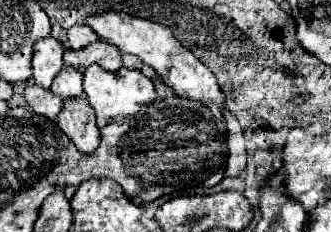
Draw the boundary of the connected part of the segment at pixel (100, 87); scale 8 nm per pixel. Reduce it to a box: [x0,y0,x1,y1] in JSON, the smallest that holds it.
[83,65,157,125]

